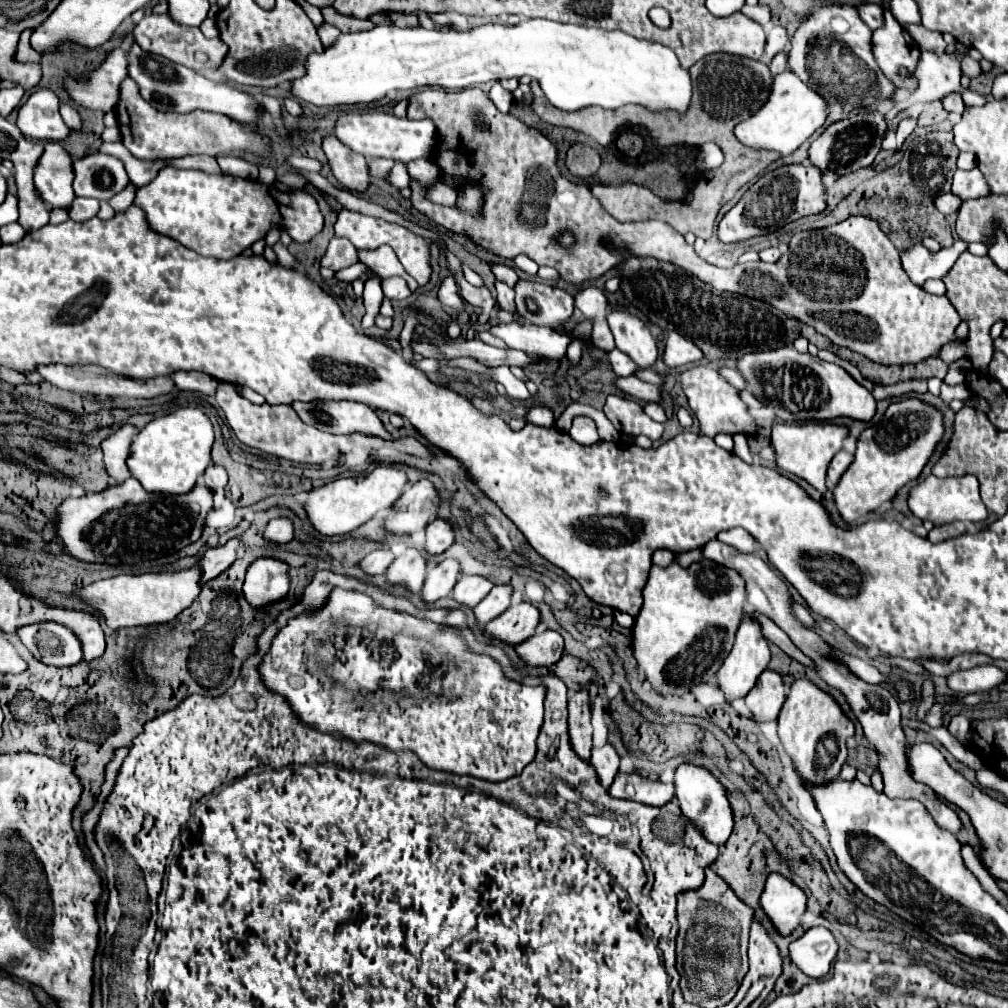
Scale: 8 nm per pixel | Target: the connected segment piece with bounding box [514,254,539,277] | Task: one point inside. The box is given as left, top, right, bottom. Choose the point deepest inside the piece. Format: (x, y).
(522, 261)

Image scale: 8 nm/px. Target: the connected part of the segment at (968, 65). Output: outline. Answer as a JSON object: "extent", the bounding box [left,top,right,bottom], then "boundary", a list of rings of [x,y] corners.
{"extent":[962,56,982,78],"boundary":[[[966,56],[962,60],[962,74],[968,76],[968,78],[976,78],[976,76],[982,74],[982,68],[980,68],[980,64],[976,60],[972,60],[970,56]]]}

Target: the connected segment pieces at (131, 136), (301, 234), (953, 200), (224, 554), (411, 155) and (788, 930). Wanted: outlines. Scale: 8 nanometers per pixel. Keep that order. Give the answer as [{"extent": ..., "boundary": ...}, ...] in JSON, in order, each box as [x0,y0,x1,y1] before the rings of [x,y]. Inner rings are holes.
[{"extent":[116,78,270,160],"boundary":[[[130,78],[120,86],[120,102],[116,106],[118,128],[124,138],[124,146],[140,160],[158,160],[158,158],[184,158],[190,154],[208,154],[220,156],[232,150],[250,150],[254,154],[270,154],[268,140],[256,132],[246,132],[242,126],[228,116],[194,110],[190,114],[174,114],[154,110],[140,96],[138,88],[130,88]]]},{"extent":[134,168,324,260],"boundary":[[[164,168],[150,184],[142,186],[136,192],[134,206],[144,210],[148,226],[152,230],[158,230],[158,234],[168,234],[168,238],[182,242],[182,246],[186,246],[198,254],[218,258],[218,260],[236,258],[246,248],[250,248],[254,242],[264,240],[272,228],[278,228],[280,232],[288,232],[288,236],[296,244],[306,244],[306,242],[314,240],[324,228],[324,216],[320,214],[320,206],[310,192],[304,192],[304,190],[280,192],[268,184],[260,186],[258,180],[236,178],[230,174],[208,174],[202,170]]]},{"extent":[934,194,960,214],"boundary":[[[942,194],[934,200],[934,206],[942,212],[942,214],[952,214],[960,208],[960,200],[954,194]]]},{"extent":[198,540,240,584],"boundary":[[[230,540],[224,546],[208,548],[200,560],[198,566],[202,566],[202,584],[214,580],[224,570],[230,568],[230,564],[236,560],[236,548],[240,546],[240,540]]]},{"extent":[334,112,436,160],"boundary":[[[348,112],[342,114],[336,120],[334,136],[340,138],[344,146],[350,150],[362,154],[362,156],[376,156],[376,158],[392,158],[392,160],[418,160],[432,152],[434,140],[436,140],[436,128],[430,120],[408,120],[408,118],[396,118],[390,112]]]},{"extent":[760,874,808,936],"boundary":[[[770,874],[760,894],[760,906],[780,936],[790,936],[806,910],[808,896],[780,874]]]}]

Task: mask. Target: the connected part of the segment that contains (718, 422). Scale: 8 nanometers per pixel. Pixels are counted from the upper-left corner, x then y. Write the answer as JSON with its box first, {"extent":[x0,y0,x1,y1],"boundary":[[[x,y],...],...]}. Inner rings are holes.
{"extent":[682,366,758,438],"boundary":[[[694,366],[682,374],[682,390],[688,398],[690,410],[700,422],[700,434],[714,438],[716,434],[746,434],[756,436],[758,428],[754,418],[748,414],[748,406],[740,398],[740,390],[734,388],[718,370],[710,366]]]}

